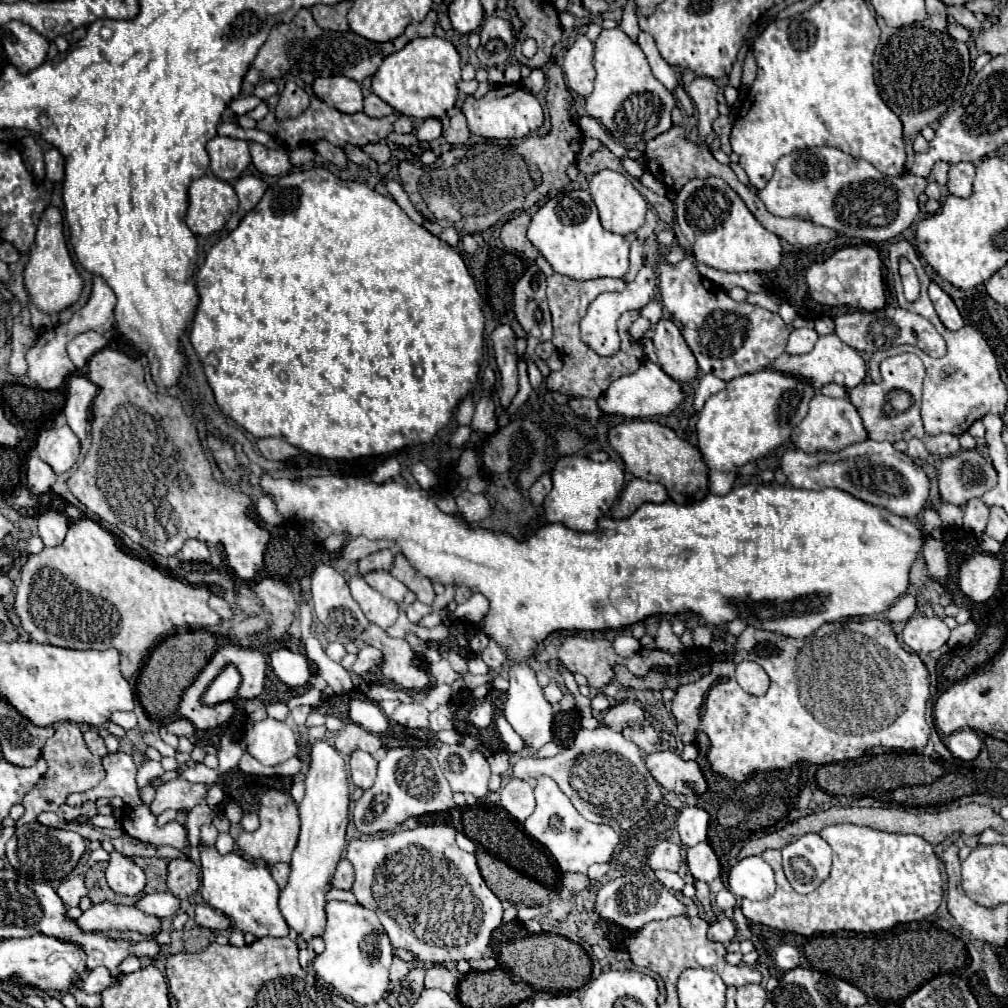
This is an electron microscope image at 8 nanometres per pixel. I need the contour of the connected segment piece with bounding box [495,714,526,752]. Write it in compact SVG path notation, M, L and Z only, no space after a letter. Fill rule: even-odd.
M497 714L495 724L497 724L497 730L499 730L499 734L501 734L501 738L509 752L519 752L519 750L526 748L523 739L513 732L513 728L503 714Z

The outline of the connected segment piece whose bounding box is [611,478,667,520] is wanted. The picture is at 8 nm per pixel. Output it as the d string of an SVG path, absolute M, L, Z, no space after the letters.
M633 478L627 484L627 488L623 490L623 494L619 498L619 504L613 508L611 516L615 520L623 520L623 518L629 518L645 502L657 502L657 504L661 504L665 500L667 500L667 492L665 492L665 488L661 484Z

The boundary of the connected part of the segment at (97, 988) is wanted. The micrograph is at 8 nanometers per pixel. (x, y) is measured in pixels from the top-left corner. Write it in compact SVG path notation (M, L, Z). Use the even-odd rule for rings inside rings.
M97 968L91 974L87 974L83 978L83 992L87 994L101 994L105 988L109 988L113 984L113 978L109 974L107 968Z

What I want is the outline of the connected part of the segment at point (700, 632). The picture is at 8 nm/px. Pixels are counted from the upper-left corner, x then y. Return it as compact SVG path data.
M697 626L695 630L693 630L693 638L695 638L695 646L709 646L711 644L711 640L713 640L713 634L711 634L711 630L709 630L709 626Z

